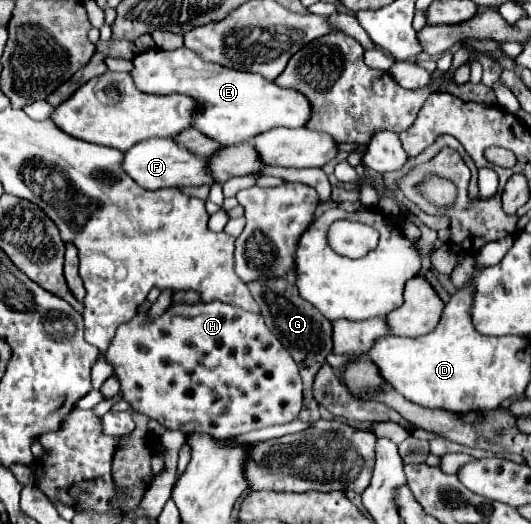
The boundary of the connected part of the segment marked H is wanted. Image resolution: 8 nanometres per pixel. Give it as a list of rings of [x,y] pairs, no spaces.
[[[198,302],[198,304],[176,304],[172,308],[168,308],[160,318],[156,318],[154,322],[148,320],[146,312],[138,312],[128,324],[122,324],[108,348],[108,360],[114,364],[114,376],[120,380],[120,390],[124,394],[124,400],[130,402],[130,410],[140,412],[150,416],[152,420],[160,422],[164,428],[172,428],[172,430],[182,430],[182,432],[208,432],[216,438],[230,438],[230,436],[242,436],[250,430],[260,430],[272,424],[284,424],[284,422],[292,422],[300,408],[302,408],[302,378],[298,372],[296,362],[292,360],[292,356],[288,354],[288,350],[278,342],[276,336],[272,336],[272,332],[266,328],[264,318],[260,314],[252,314],[252,312],[244,312],[242,308],[230,306],[230,304],[222,304],[222,302]]]

